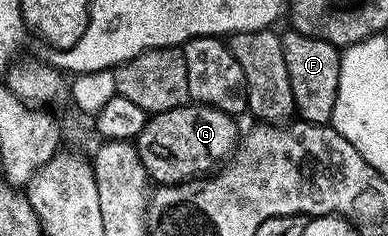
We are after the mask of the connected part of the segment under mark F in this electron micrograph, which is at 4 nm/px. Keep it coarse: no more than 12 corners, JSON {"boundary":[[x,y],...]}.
{"boundary":[[288,30],[282,40],[298,118],[330,124],[340,48]]}

